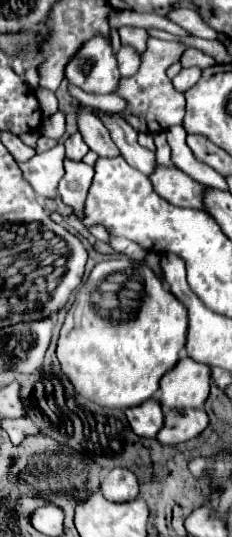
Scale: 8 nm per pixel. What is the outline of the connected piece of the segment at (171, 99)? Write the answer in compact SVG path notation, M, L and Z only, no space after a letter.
M150 39L148 49L142 53L142 65L138 73L130 79L122 79L118 87L118 95L128 101L126 111L122 111L124 119L138 131L138 133L158 133L166 131L175 125L181 125L185 116L186 100L182 93L174 89L170 83L166 71L172 63L176 63L176 55L182 53L180 43L170 43L170 41L160 41L160 39Z

